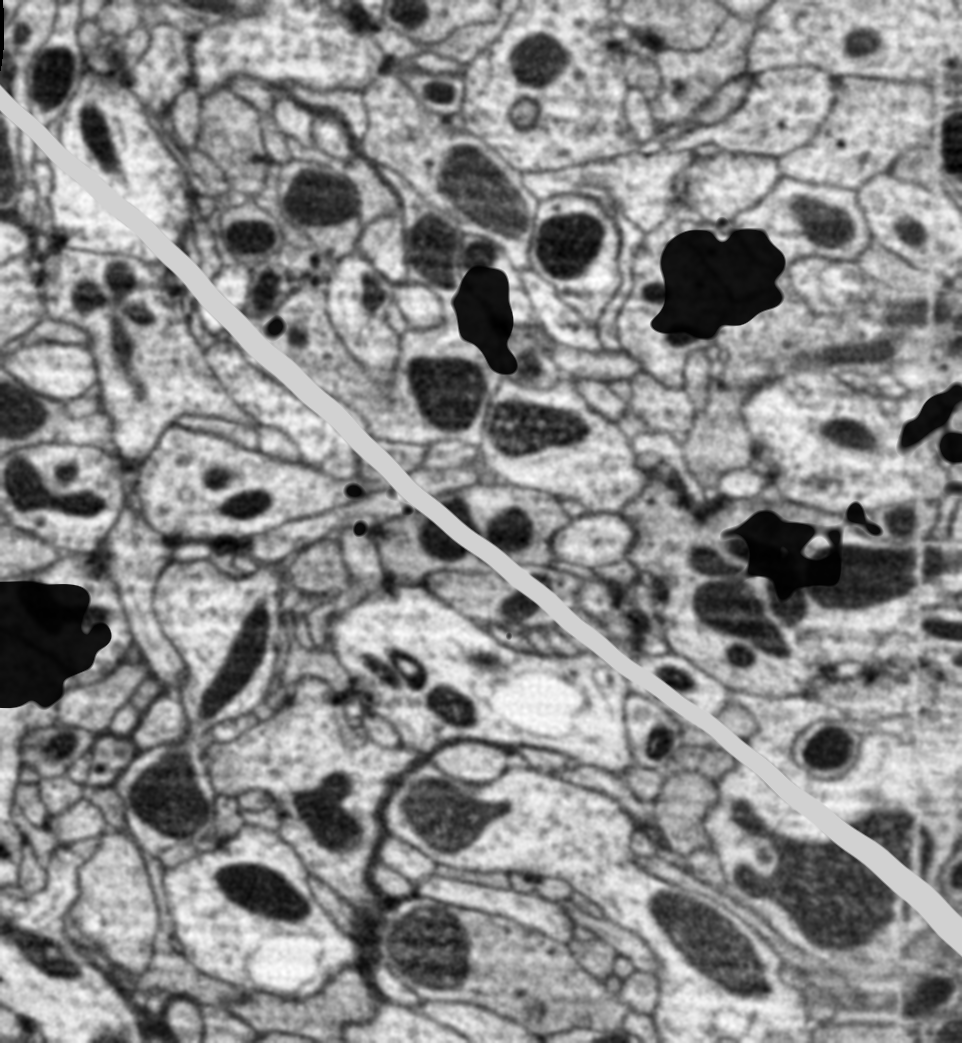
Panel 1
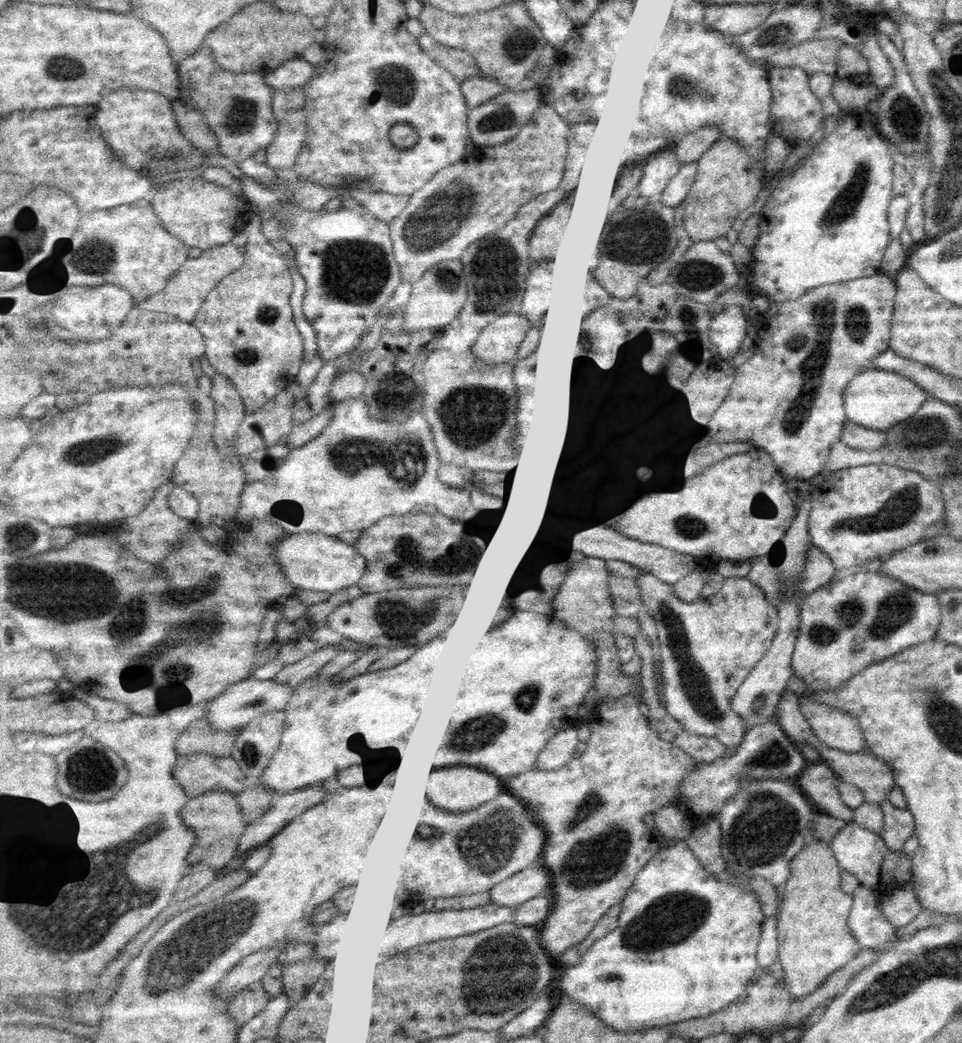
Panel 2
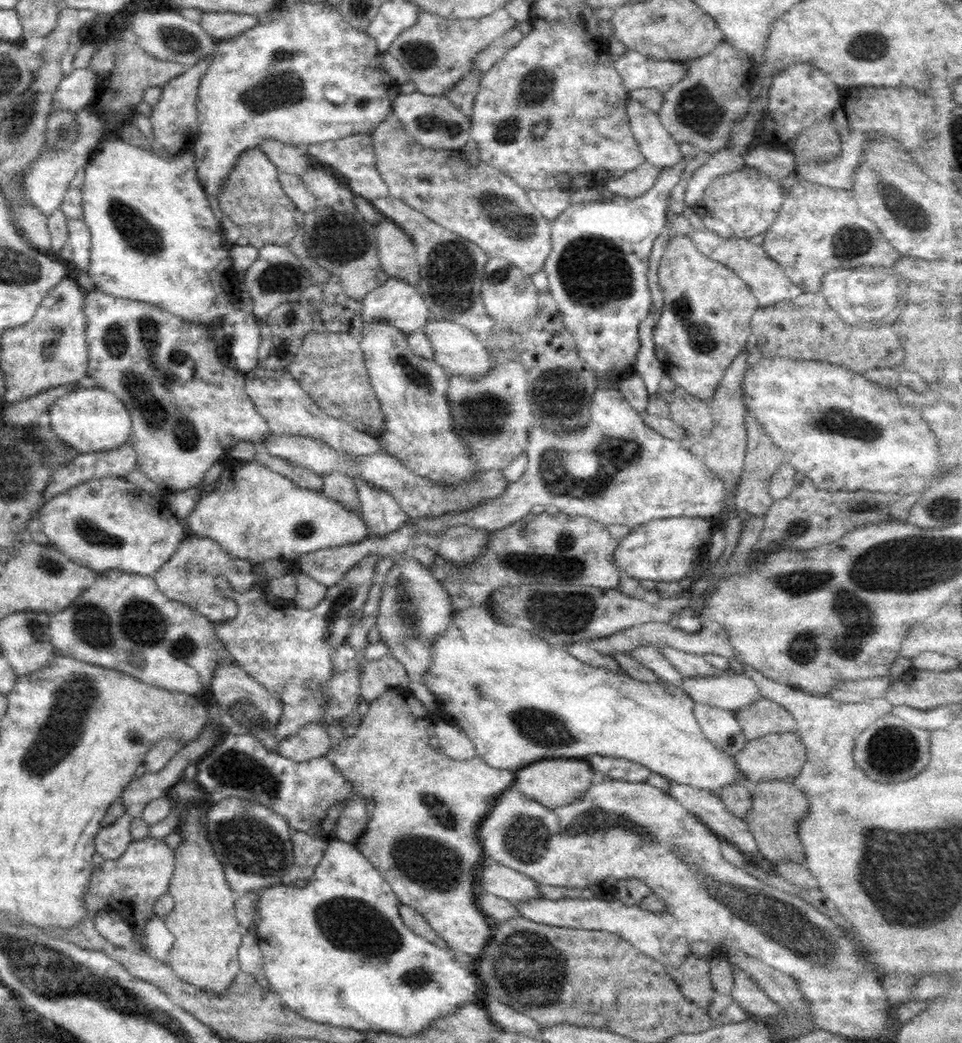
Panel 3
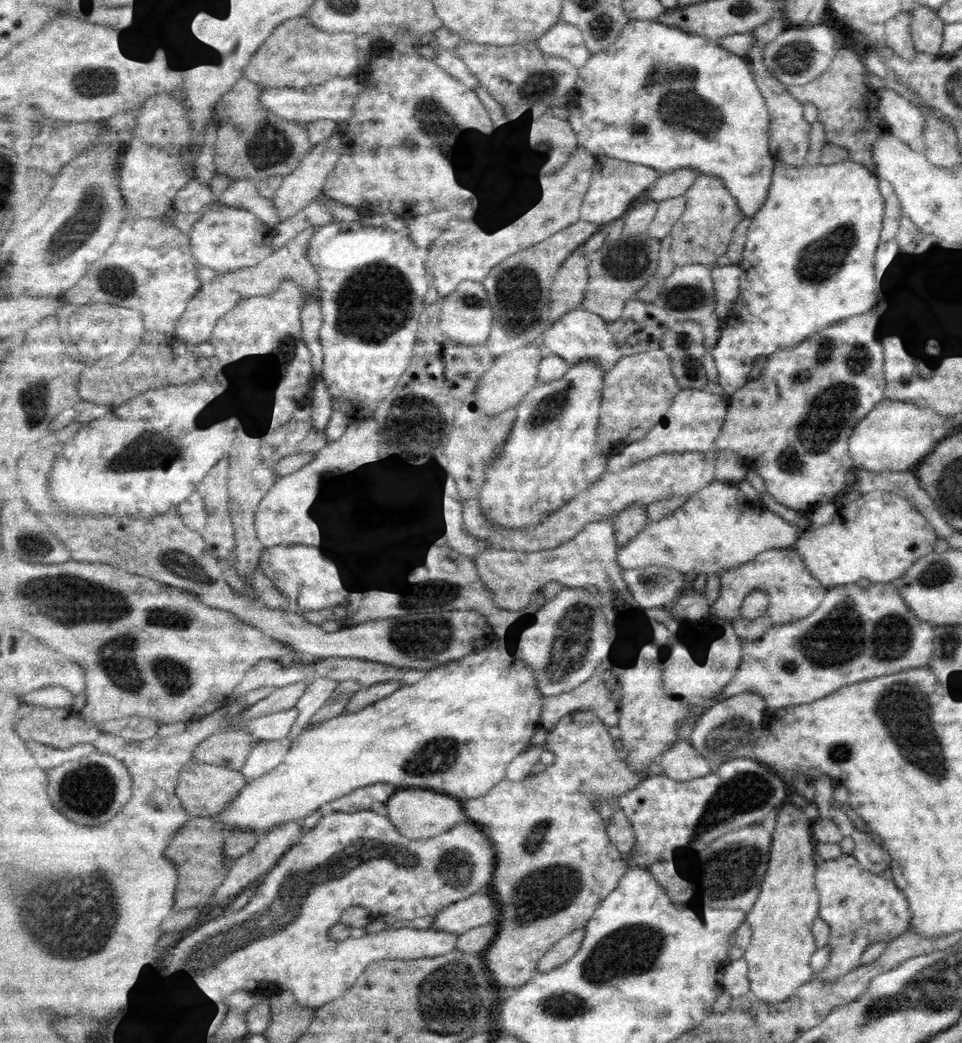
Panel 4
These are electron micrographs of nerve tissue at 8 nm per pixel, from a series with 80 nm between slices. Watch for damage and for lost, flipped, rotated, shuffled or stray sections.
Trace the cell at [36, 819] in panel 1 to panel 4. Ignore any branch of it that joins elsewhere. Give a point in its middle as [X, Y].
[871, 857]

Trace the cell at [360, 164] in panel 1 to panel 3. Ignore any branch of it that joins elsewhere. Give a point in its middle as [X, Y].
[397, 254]

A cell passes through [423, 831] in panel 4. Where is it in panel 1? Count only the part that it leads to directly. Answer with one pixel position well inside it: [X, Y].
[473, 763]

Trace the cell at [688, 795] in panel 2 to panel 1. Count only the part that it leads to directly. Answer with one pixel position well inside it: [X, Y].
[164, 723]

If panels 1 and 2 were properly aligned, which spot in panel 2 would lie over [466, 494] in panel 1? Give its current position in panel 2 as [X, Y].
[454, 520]

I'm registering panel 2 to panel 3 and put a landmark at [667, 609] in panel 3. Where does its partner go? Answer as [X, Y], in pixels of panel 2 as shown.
[309, 621]

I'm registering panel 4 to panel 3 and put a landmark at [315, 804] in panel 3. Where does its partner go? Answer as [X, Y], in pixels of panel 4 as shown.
[667, 825]

